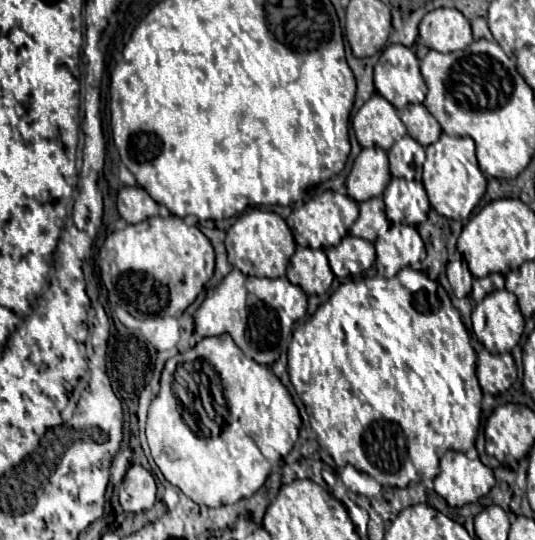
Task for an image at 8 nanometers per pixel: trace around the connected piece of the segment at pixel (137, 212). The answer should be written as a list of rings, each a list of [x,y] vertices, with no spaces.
[[[125,186],[119,190],[117,210],[127,224],[139,224],[159,214],[157,202],[139,186]]]

